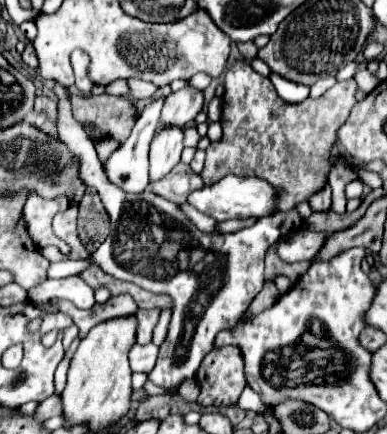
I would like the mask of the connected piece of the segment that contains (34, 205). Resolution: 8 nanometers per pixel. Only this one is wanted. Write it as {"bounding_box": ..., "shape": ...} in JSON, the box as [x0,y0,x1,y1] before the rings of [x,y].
{"bounding_box":[26,191,70,247],"shape":[[[32,191],[28,195],[26,201],[26,223],[28,223],[28,231],[34,239],[34,243],[38,243],[40,247],[46,245],[60,245],[62,239],[54,235],[52,231],[52,217],[64,209],[68,209],[70,201],[66,197],[54,197],[54,199],[46,199],[42,195],[38,195],[36,191]]]}

